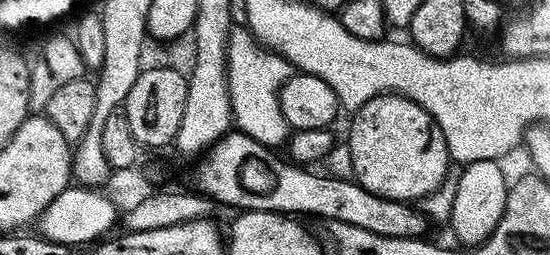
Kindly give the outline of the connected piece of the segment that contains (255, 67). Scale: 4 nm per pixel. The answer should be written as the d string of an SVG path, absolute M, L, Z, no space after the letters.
M248 28L232 30L225 56L227 87L231 99L233 125L251 139L268 147L290 136L291 130L281 106L281 89L289 82L295 70L285 58L262 47Z

